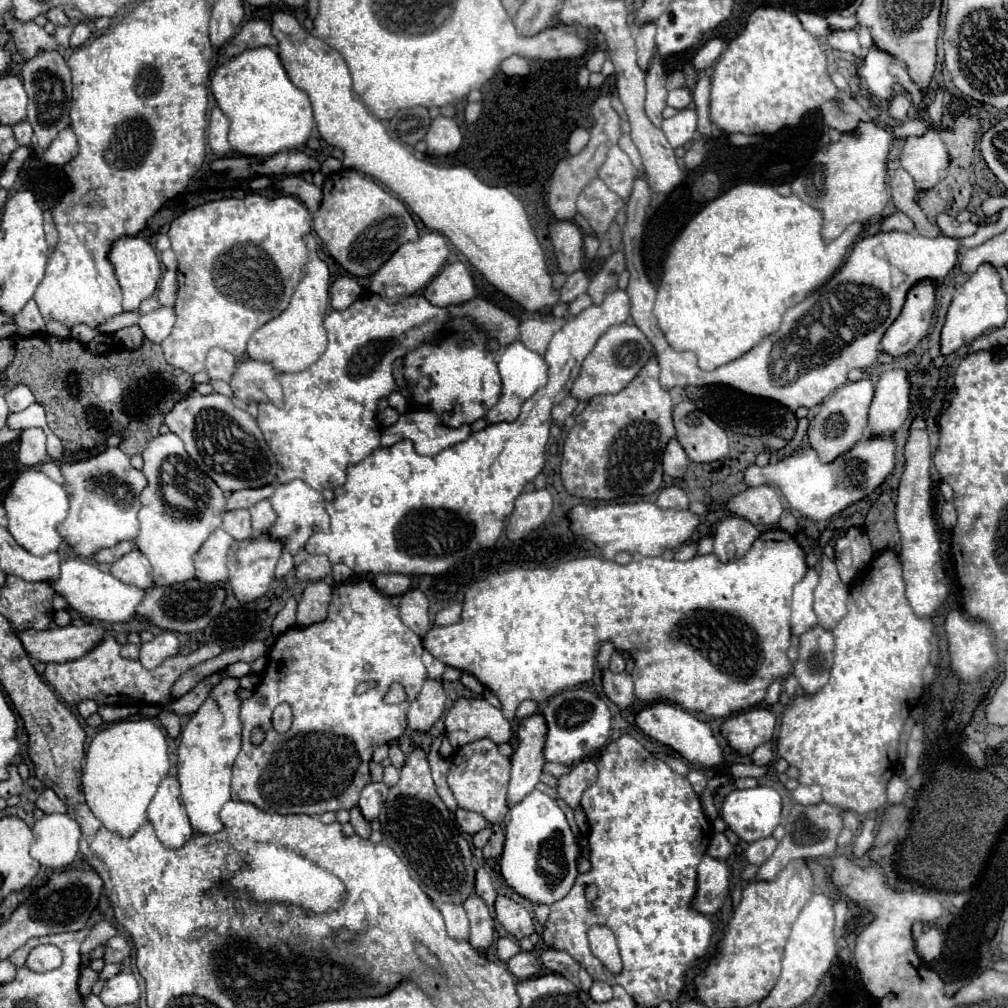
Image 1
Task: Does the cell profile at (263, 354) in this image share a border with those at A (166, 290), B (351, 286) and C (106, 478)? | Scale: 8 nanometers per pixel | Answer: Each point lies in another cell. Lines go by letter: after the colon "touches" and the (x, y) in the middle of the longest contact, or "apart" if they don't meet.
A: apart
B: touches (329, 292)
C: apart

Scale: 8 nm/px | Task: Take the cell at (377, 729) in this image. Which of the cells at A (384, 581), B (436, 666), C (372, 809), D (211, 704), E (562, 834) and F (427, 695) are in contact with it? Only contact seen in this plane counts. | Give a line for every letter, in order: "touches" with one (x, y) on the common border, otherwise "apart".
A: touches (377, 589)
B: touches (424, 664)
C: touches (360, 793)
D: touches (237, 753)
E: apart
F: touches (413, 700)

